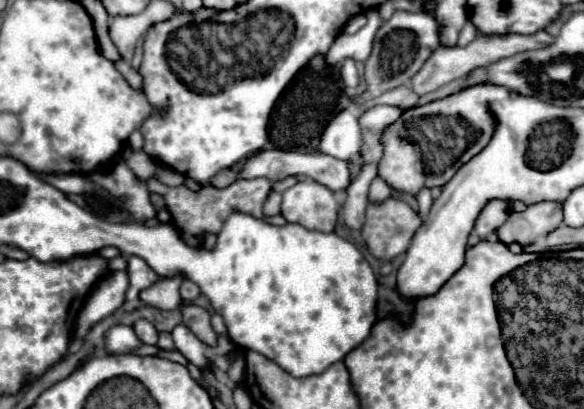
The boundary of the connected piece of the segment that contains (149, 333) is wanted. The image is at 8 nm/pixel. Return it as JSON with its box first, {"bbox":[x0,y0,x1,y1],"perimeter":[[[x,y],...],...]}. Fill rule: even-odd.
{"bbox":[133,319,159,345],"perimeter":[[[141,319],[141,321],[137,321],[137,323],[133,325],[133,329],[135,329],[137,337],[141,339],[141,343],[145,343],[145,345],[155,345],[155,343],[157,343],[157,335],[159,335],[159,333],[157,333],[157,329],[153,327],[153,323]]]}

